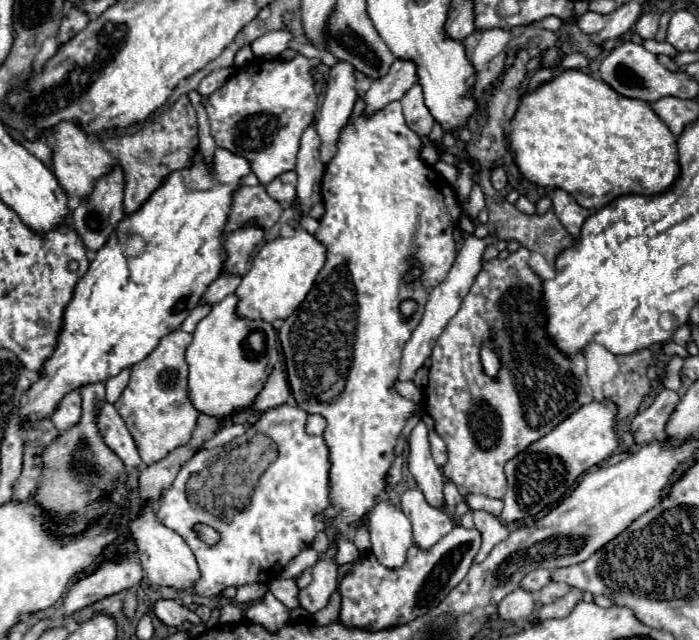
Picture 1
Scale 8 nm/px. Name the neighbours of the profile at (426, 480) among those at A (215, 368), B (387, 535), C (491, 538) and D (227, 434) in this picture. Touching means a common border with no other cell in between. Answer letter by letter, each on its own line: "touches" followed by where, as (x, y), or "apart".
A: apart
B: apart
C: apart
D: apart

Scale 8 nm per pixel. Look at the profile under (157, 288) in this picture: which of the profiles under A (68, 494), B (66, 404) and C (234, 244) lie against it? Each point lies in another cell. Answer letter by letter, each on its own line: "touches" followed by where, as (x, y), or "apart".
A: touches (91, 383)
B: touches (60, 400)
C: touches (226, 252)

